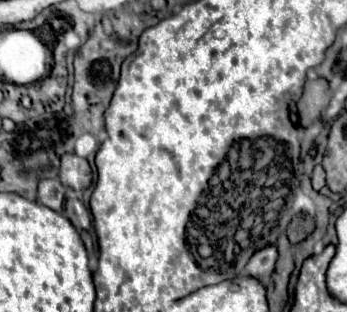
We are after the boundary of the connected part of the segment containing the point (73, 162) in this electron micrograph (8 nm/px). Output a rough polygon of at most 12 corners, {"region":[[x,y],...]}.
{"region":[[60,157],[60,181],[76,191],[92,183],[84,157]]}

